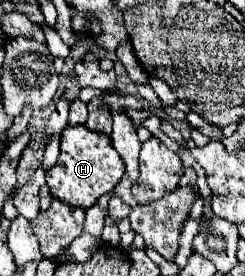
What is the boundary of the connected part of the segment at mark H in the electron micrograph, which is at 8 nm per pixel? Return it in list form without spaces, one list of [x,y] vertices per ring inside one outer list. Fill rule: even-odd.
[[[68,125],[62,131],[58,163],[52,169],[48,169],[46,181],[56,199],[60,199],[70,207],[88,209],[96,205],[96,201],[102,195],[112,193],[112,189],[118,185],[122,175],[124,175],[124,163],[120,155],[114,151],[110,137],[102,133],[94,133],[84,125],[76,125],[76,127]]]

